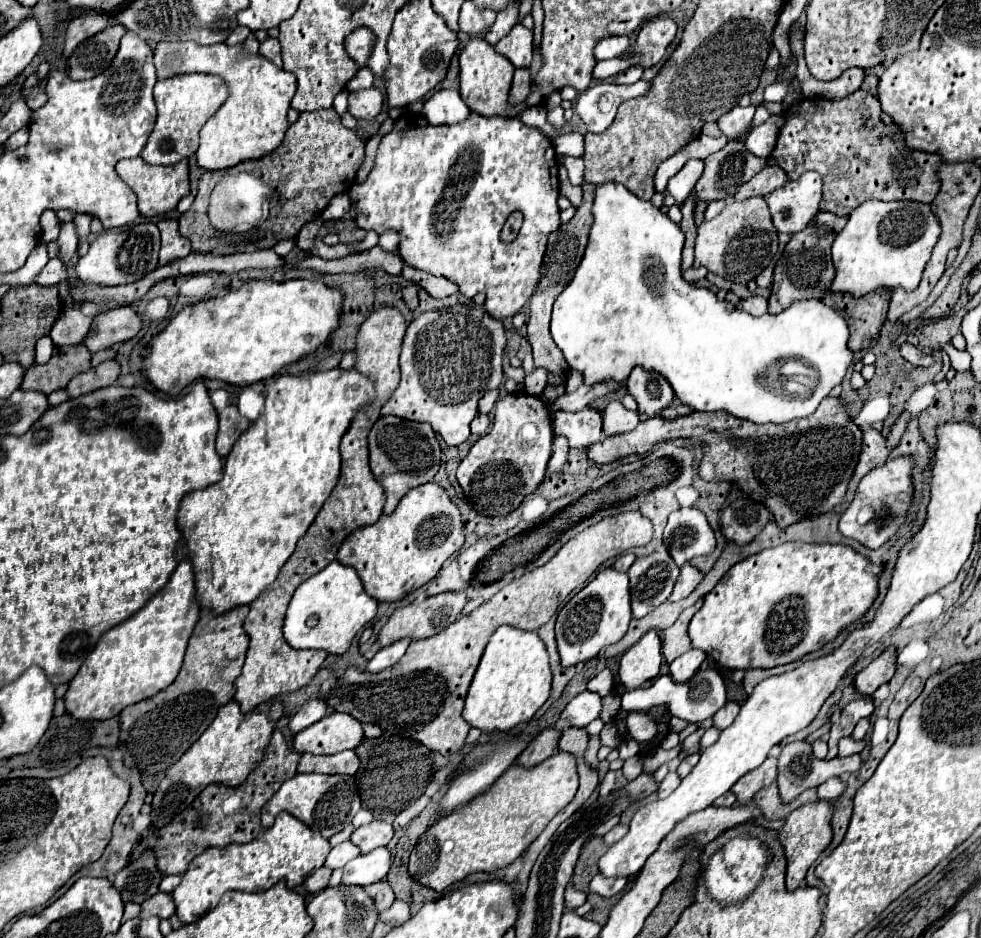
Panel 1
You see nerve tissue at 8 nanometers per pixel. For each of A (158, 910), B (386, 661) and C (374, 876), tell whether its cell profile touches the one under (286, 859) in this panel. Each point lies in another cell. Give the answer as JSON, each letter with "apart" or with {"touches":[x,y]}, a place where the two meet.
{"A":{"touches":[173,903]},"B":"apart","C":"apart"}

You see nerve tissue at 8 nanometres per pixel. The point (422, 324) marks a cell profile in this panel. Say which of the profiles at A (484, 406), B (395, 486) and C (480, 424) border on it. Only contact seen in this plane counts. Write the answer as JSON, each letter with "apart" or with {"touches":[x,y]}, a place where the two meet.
{"A":{"touches":[483,395]},"B":{"touches":[416,421]},"C":{"touches":[471,421]}}

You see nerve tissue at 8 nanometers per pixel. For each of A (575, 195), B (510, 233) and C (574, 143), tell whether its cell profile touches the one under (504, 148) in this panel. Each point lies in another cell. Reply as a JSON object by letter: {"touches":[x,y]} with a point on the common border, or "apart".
{"A":{"touches":[558,180]},"B":{"touches":[517,231]},"C":{"touches":[555,150]}}

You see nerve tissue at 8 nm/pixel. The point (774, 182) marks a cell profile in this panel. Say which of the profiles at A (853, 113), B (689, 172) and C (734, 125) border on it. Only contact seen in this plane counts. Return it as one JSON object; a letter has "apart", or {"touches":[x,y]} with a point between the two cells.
{"A":{"touches":[781,168]},"B":"apart","C":"apart"}

